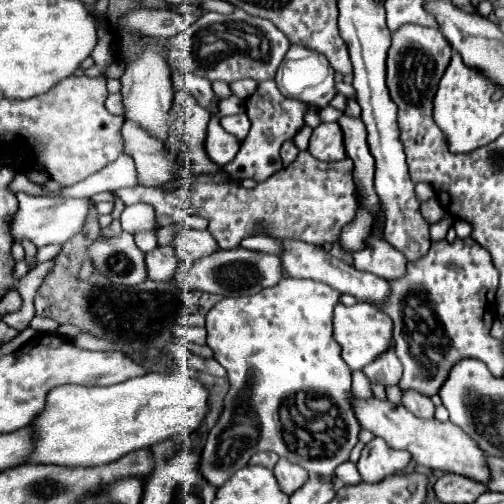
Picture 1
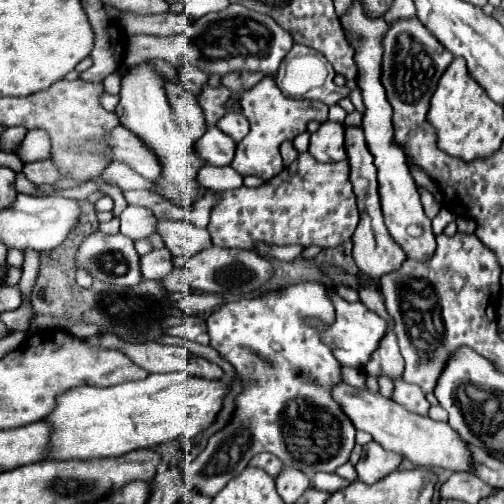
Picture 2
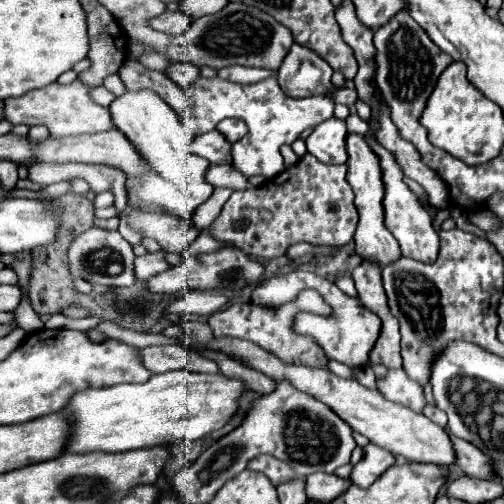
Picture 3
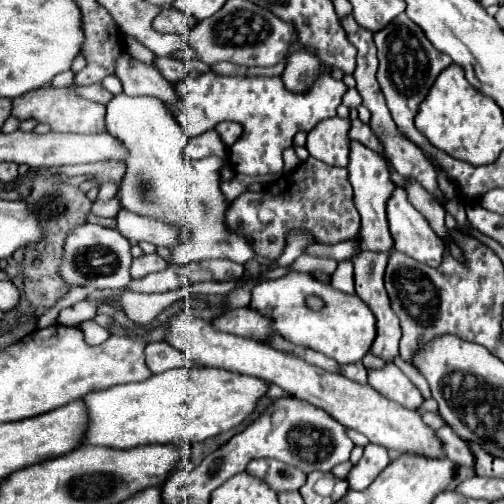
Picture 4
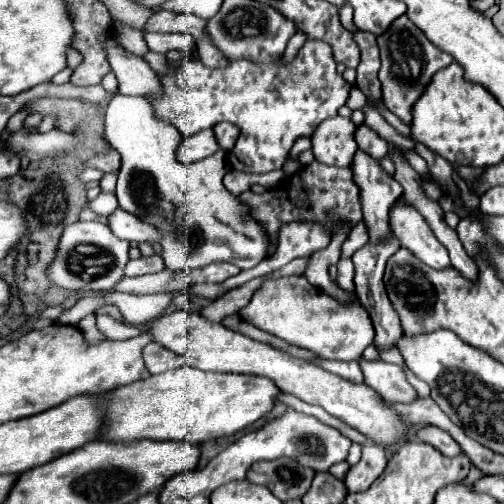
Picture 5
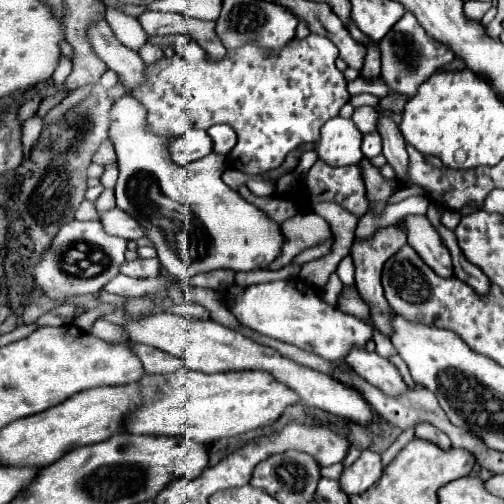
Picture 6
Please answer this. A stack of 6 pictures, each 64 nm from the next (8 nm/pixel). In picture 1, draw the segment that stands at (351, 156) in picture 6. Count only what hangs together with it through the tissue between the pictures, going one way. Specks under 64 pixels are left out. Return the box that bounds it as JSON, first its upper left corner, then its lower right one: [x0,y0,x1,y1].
[308,122,346,162]

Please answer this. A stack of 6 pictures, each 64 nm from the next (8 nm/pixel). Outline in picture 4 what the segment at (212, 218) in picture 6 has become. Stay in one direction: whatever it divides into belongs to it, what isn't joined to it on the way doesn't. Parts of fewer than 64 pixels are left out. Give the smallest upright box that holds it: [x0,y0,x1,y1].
[106,96,256,264]

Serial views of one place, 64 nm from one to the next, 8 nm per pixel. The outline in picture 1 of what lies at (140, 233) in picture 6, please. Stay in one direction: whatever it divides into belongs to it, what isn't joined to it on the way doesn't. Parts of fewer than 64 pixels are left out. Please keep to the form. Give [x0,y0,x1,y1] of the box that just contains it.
[172,228,218,262]

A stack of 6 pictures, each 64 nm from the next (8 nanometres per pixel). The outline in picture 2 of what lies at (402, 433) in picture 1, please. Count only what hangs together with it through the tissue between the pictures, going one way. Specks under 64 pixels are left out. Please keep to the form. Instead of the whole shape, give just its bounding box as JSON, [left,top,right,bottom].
[332,382,472,472]

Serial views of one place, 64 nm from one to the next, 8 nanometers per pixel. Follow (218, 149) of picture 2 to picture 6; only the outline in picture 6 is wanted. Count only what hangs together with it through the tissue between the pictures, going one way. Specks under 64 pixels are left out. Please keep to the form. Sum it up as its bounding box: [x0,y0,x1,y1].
[168,130,212,166]

